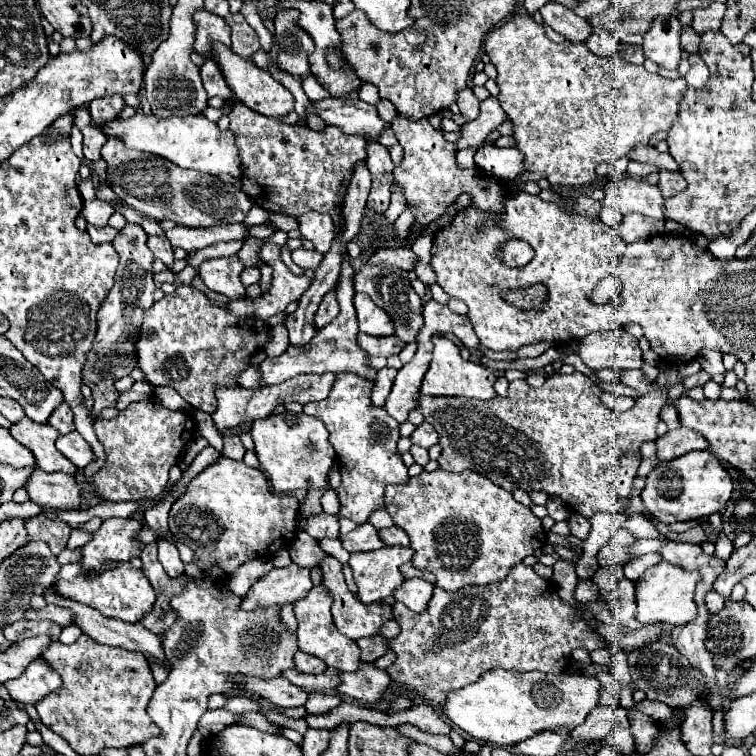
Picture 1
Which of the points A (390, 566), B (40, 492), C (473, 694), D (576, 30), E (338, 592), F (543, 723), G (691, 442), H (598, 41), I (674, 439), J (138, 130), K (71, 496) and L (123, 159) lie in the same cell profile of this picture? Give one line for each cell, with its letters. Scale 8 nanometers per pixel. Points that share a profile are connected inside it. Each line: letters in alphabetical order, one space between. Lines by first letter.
A
B K
C F
D
E
G I
H
J
L

